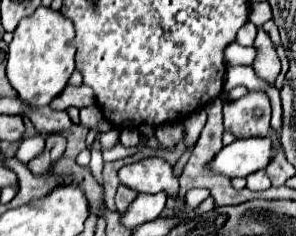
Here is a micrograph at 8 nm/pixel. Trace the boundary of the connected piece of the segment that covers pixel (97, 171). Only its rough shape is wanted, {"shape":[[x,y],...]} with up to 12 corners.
{"shape":[[95,140],[95,148],[91,150],[91,174],[103,186],[103,158],[101,144]]}

